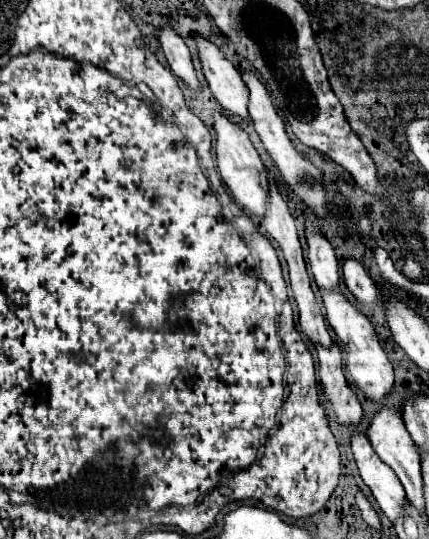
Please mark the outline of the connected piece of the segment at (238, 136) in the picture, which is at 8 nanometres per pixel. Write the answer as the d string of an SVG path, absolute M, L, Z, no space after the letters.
M215 113L215 131L217 131L217 165L219 165L219 173L233 197L233 201L237 205L241 205L251 217L255 217L257 221L265 219L267 213L267 201L269 201L269 193L271 193L271 185L267 181L267 173L265 173L265 165L259 157L259 153L255 151L255 147L249 141L249 135L237 127L229 117L223 117L219 113Z

